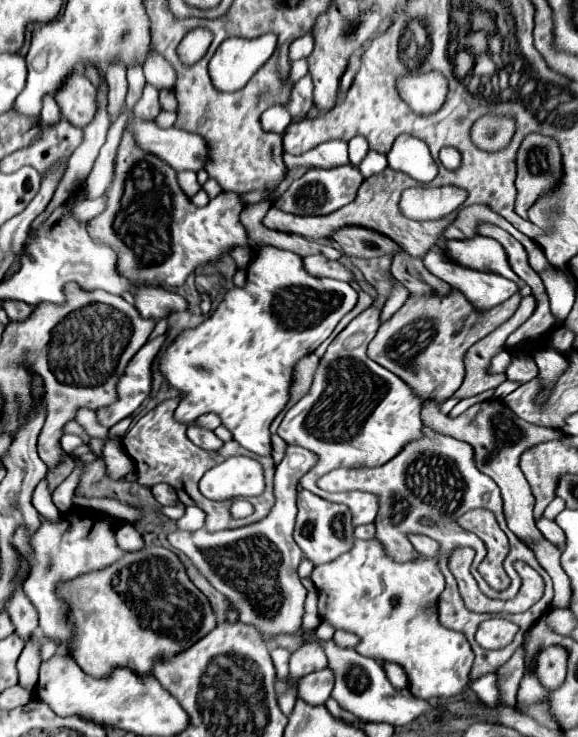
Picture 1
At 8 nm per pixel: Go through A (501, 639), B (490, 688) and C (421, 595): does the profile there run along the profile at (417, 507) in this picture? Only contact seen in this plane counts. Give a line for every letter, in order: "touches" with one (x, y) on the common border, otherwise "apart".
A: touches (501, 618)
B: touches (482, 675)
C: touches (442, 589)

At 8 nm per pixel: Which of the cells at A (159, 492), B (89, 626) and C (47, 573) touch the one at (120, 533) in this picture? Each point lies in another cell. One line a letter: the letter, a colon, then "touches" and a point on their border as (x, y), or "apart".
A: apart
B: touches (135, 550)
C: touches (115, 539)

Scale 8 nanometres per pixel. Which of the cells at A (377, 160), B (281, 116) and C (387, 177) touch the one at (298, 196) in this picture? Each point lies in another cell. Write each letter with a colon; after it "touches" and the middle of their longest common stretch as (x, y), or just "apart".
A: touches (360, 172)
B: apart
C: touches (320, 214)

